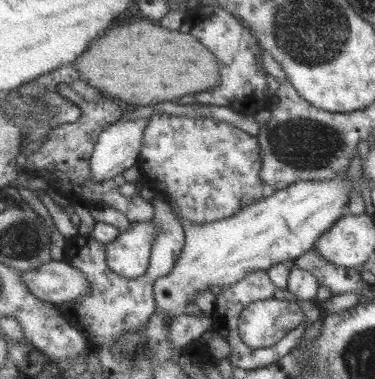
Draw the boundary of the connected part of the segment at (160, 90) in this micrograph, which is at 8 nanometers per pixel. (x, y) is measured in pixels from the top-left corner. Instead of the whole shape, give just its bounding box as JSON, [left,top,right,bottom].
[78,20,223,106]

